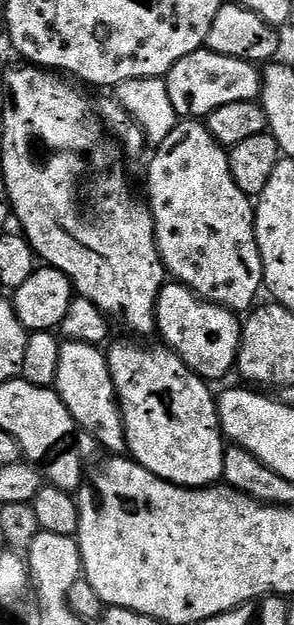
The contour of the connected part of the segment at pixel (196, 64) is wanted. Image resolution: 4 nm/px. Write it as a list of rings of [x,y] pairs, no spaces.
[[[202,48],[191,52],[191,56],[183,56],[175,68],[164,77],[167,93],[171,95],[171,105],[174,106],[178,119],[205,120],[211,112],[223,108],[223,104],[236,102],[257,102],[261,97],[261,70],[254,63],[244,62],[242,58],[223,56],[215,51]]]

